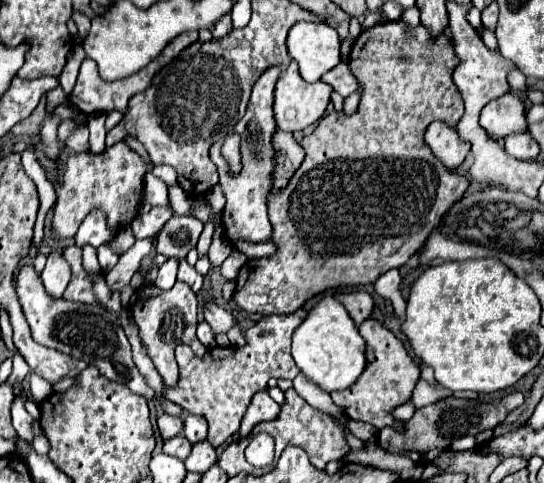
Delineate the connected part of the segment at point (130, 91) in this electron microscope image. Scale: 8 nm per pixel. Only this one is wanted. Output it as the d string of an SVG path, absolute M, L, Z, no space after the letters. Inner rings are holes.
M184 32L180 36L176 36L166 48L164 52L154 60L150 62L144 70L140 70L138 74L130 76L130 78L124 78L124 80L116 80L116 82L104 82L98 74L98 68L96 68L96 62L86 58L82 62L82 68L80 68L80 74L78 74L78 80L76 80L76 86L68 98L68 102L72 106L76 106L80 112L84 114L96 114L96 112L112 112L112 110L118 110L118 112L124 112L128 108L128 100L134 96L134 94L140 94L148 88L148 84L152 84L152 78L156 76L156 72L160 72L160 68L164 68L166 64L170 64L186 46L190 46L192 42L198 40L198 32Z

